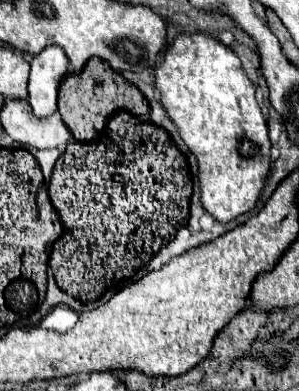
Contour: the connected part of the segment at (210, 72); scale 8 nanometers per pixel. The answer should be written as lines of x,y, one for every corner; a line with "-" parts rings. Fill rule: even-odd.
184,32
184,34
180,34
170,44
170,48
164,54
164,62
156,68
156,90
160,92
162,106
166,108
170,120
176,124
176,128
180,132
180,138
186,142
186,146
190,148
190,152
198,158
198,166
200,166
200,186
202,186
202,206
206,208
206,212
212,214
218,222
226,224
226,222
230,222
230,220
246,214
248,210
252,210
254,204
256,204
256,200
258,200
258,196
260,196
260,192
262,192
262,188
264,188
264,184
266,184
266,180
268,180
268,176
270,176
270,172
272,172
272,142
268,138
268,124
264,120
264,114
262,114
260,104
258,104
256,94
254,94
254,84
246,76
246,72
242,70
242,64
238,60
238,56
234,56
232,50
228,50
226,46
222,46
214,38
210,38
208,34
202,34
202,32
194,32
194,34

